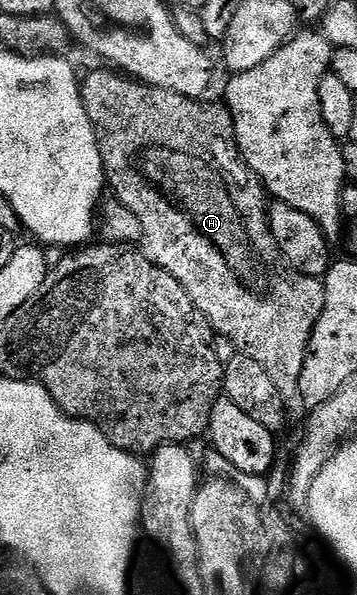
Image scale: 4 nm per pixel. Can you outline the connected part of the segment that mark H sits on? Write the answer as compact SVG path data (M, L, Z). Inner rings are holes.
M104 69L108 70L92 70L88 75L83 75L80 83L80 95L82 104L86 108L86 116L90 116L90 124L96 133L107 185L110 190L113 190L111 193L114 198L134 212L139 223L142 224L139 249L143 250L144 255L153 264L170 272L170 276L174 276L174 280L178 280L178 284L182 284L182 288L186 288L186 292L192 297L196 307L204 313L206 320L219 337L231 340L236 345L237 351L250 356L250 360L258 360L258 364L262 364L262 368L266 368L266 376L270 376L270 380L274 380L274 388L278 388L278 392L283 398L286 400L295 399L300 393L302 364L306 364L308 345L312 339L314 324L318 324L318 316L322 316L322 308L326 304L326 292L321 279L311 278L292 269L280 255L280 249L274 244L274 236L268 227L264 183L245 164L244 157L240 154L232 113L228 111L227 105L220 103L219 106L216 102L208 102L209 100L187 98L178 92L170 92L157 86L145 86L115 69Z

